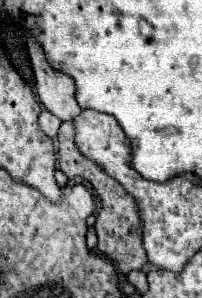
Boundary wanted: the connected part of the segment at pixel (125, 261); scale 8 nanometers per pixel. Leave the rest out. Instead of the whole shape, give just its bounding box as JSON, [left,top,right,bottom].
[58,121,146,273]

